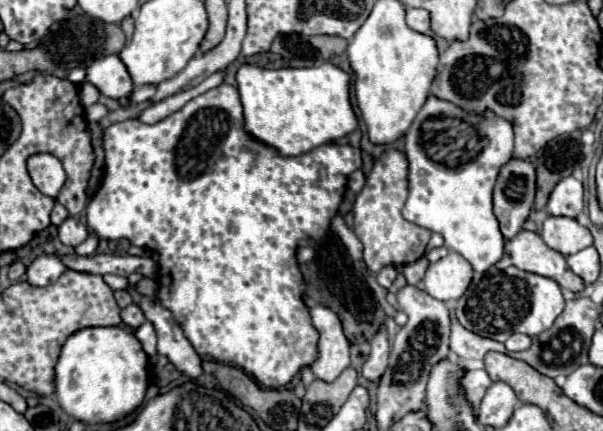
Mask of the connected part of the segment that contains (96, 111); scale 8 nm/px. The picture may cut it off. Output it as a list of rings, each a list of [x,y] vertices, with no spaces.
[[[96,102],[96,104],[92,104],[90,108],[86,108],[86,118],[88,118],[88,122],[98,122],[102,116],[106,116],[108,114],[108,108],[104,106],[104,104],[100,104],[100,102]]]

